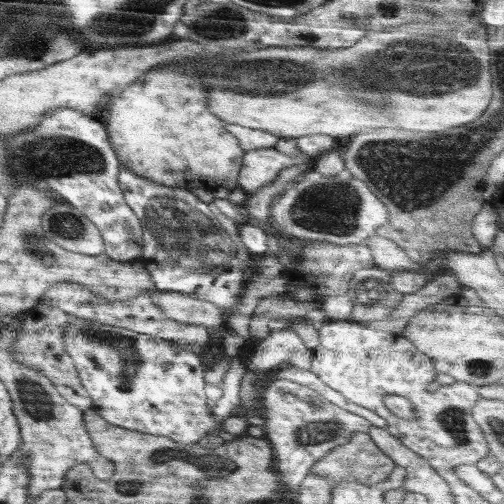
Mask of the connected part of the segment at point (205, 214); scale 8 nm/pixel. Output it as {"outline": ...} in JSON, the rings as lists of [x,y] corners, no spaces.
{"outline":[[[120,164],[118,182],[124,200],[142,224],[144,246],[141,258],[152,277],[153,286],[162,293],[191,295],[231,311],[245,290],[244,276],[249,276],[249,270],[244,270],[238,262],[236,244],[221,227],[208,203],[182,188],[146,182],[124,164]]]}

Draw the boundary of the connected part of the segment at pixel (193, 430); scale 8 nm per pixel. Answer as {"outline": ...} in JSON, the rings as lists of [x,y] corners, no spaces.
{"outline":[[[74,316],[63,340],[82,386],[92,397],[93,410],[110,424],[165,437],[180,445],[199,443],[220,425],[206,405],[205,367],[200,354],[178,349],[174,341]]]}

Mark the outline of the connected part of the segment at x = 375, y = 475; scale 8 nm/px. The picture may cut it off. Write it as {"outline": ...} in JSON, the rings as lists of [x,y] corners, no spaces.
{"outline":[[[356,433],[346,445],[338,446],[328,452],[324,458],[321,458],[310,468],[308,473],[316,473],[322,477],[328,477],[330,479],[330,488],[342,481],[356,481],[368,486],[384,481],[392,473],[392,469],[396,465],[395,462],[378,449],[378,446],[370,439],[368,433]]]}

